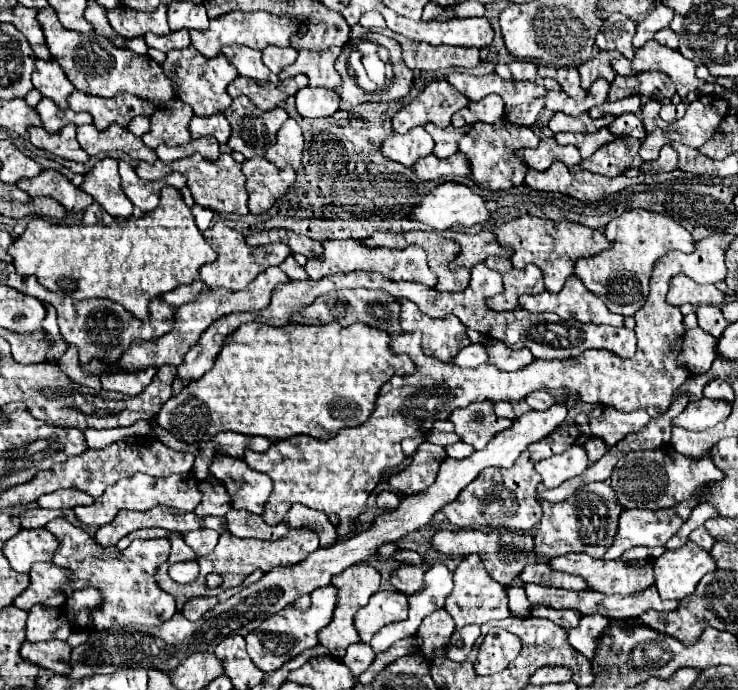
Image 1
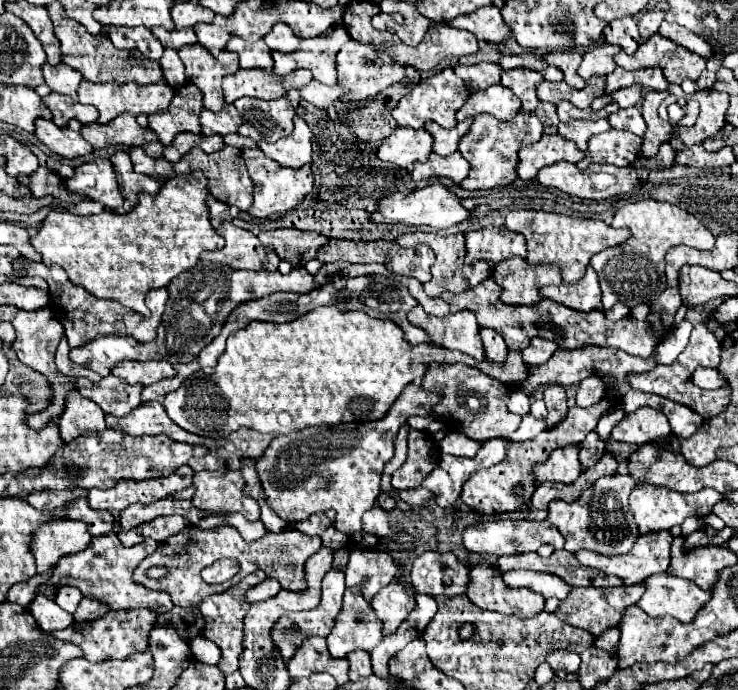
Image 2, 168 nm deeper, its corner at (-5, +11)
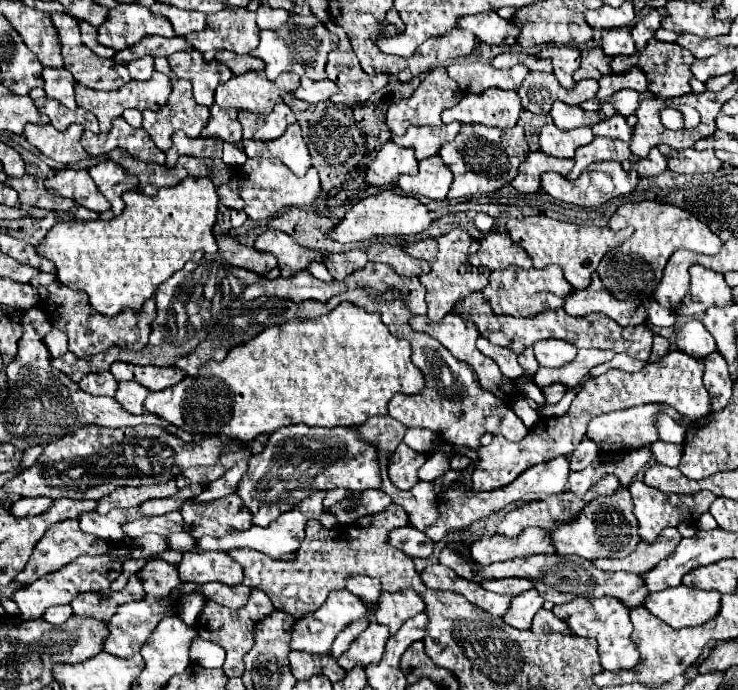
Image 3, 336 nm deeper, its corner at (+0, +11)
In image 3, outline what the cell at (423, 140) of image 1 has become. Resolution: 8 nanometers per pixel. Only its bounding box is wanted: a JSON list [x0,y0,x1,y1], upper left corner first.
[366,141,418,185]

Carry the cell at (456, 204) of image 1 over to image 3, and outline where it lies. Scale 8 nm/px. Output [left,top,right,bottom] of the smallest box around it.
[330,191,434,243]

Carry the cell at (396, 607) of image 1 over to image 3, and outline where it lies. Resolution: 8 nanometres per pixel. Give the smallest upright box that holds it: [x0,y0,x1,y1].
[374,591,424,635]

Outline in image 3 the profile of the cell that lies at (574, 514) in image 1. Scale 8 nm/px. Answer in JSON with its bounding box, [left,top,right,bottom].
[550,485,640,561]

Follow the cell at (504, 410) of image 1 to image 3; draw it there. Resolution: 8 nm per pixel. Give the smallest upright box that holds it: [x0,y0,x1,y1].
[510,397,540,429]

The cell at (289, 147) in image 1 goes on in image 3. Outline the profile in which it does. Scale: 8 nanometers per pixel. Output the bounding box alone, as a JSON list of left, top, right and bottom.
[236,123,310,177]

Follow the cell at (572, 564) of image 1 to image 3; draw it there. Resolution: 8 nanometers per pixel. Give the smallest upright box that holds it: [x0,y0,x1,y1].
[594,527,682,575]

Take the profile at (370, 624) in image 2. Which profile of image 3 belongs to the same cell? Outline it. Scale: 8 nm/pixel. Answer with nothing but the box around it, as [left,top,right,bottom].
[338,621,388,669]

